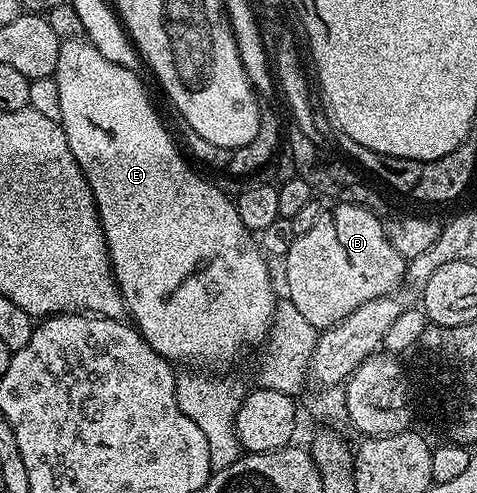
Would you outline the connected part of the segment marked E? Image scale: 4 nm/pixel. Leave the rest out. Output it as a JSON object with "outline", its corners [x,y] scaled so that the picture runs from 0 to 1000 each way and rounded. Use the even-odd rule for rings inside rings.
{"outline":[[[176,75],[132,81],[122,99],[122,140],[113,154],[130,203],[130,237],[124,245],[134,258],[138,286],[147,286],[147,310],[155,310],[155,327],[164,327],[193,385],[201,430],[210,436],[210,460],[218,469],[218,487],[226,499],[226,525],[235,533],[235,558],[243,566],[243,576],[252,580],[252,598],[260,604],[266,637],[270,641],[277,637],[275,653],[294,673],[294,682],[314,700],[314,708],[329,712],[342,728],[363,740],[388,736],[394,742],[388,746],[394,748],[474,744],[501,724],[509,704],[528,704],[535,696],[551,698],[570,669],[583,596],[579,598],[577,586],[570,584],[570,558],[562,552],[560,533],[564,527],[532,483],[530,471],[518,469],[507,456],[488,398],[461,387],[444,363],[442,367],[426,363],[415,349],[394,341],[396,325],[382,312],[363,268],[354,260],[354,268],[344,260],[333,229],[319,219],[319,209],[310,203],[310,185],[302,178],[300,164],[281,146],[285,144],[277,136],[258,136],[214,116],[197,89]]]}

